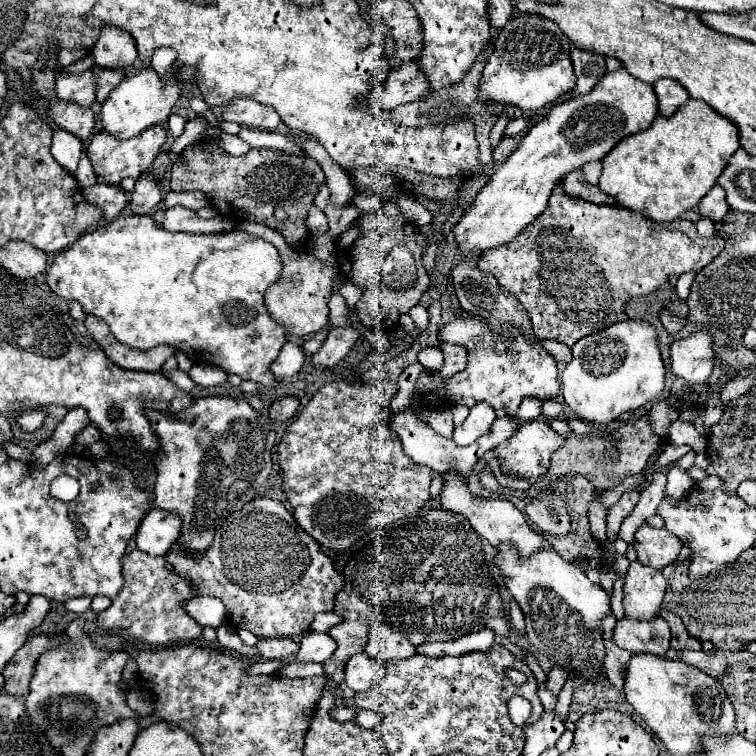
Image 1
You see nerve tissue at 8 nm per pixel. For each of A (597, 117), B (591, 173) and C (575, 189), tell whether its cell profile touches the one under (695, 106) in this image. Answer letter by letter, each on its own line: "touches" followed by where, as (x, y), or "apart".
A: touches (627, 136)
B: touches (601, 172)
C: touches (607, 194)

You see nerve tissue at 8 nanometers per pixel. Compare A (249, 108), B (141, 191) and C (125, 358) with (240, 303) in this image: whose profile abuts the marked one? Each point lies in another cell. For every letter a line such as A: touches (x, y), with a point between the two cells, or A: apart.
A: apart
B: touches (141, 214)
C: touches (125, 343)

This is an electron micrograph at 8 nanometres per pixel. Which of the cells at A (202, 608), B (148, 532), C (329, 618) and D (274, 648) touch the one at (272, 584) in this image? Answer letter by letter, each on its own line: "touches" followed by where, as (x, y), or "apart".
A: touches (216, 598)
B: touches (169, 549)
C: touches (318, 613)
D: touches (275, 637)

